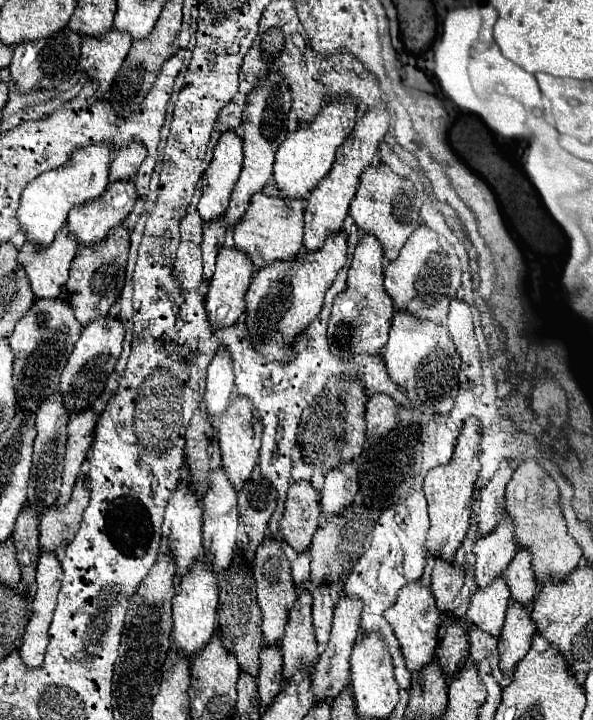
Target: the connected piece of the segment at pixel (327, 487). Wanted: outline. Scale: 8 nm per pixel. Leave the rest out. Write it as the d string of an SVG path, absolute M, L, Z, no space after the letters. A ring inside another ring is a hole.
M343 464L325 476L325 484L321 490L321 514L323 518L333 518L333 514L341 514L345 506L353 502L357 494L357 470L353 464Z

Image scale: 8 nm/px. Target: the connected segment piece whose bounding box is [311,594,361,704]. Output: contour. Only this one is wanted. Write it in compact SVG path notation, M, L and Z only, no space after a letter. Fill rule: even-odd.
M343 594L339 596L339 602L335 606L335 618L333 618L333 626L331 626L331 640L329 644L321 650L315 674L313 674L313 682L311 682L311 692L315 696L315 704L317 702L331 702L333 698L337 698L343 690L349 688L349 678L351 678L351 652L355 646L355 640L359 636L359 614L361 614L361 602L359 600L349 600Z

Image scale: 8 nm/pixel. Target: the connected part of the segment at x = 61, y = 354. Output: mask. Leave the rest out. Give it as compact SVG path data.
M37 300L29 312L17 322L13 334L9 336L9 346L15 356L13 364L13 386L17 394L17 410L35 414L39 404L57 392L61 370L73 350L77 338L81 336L81 326L67 300Z

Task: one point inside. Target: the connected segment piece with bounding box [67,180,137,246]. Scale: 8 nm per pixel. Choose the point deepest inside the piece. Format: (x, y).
(91, 224)

